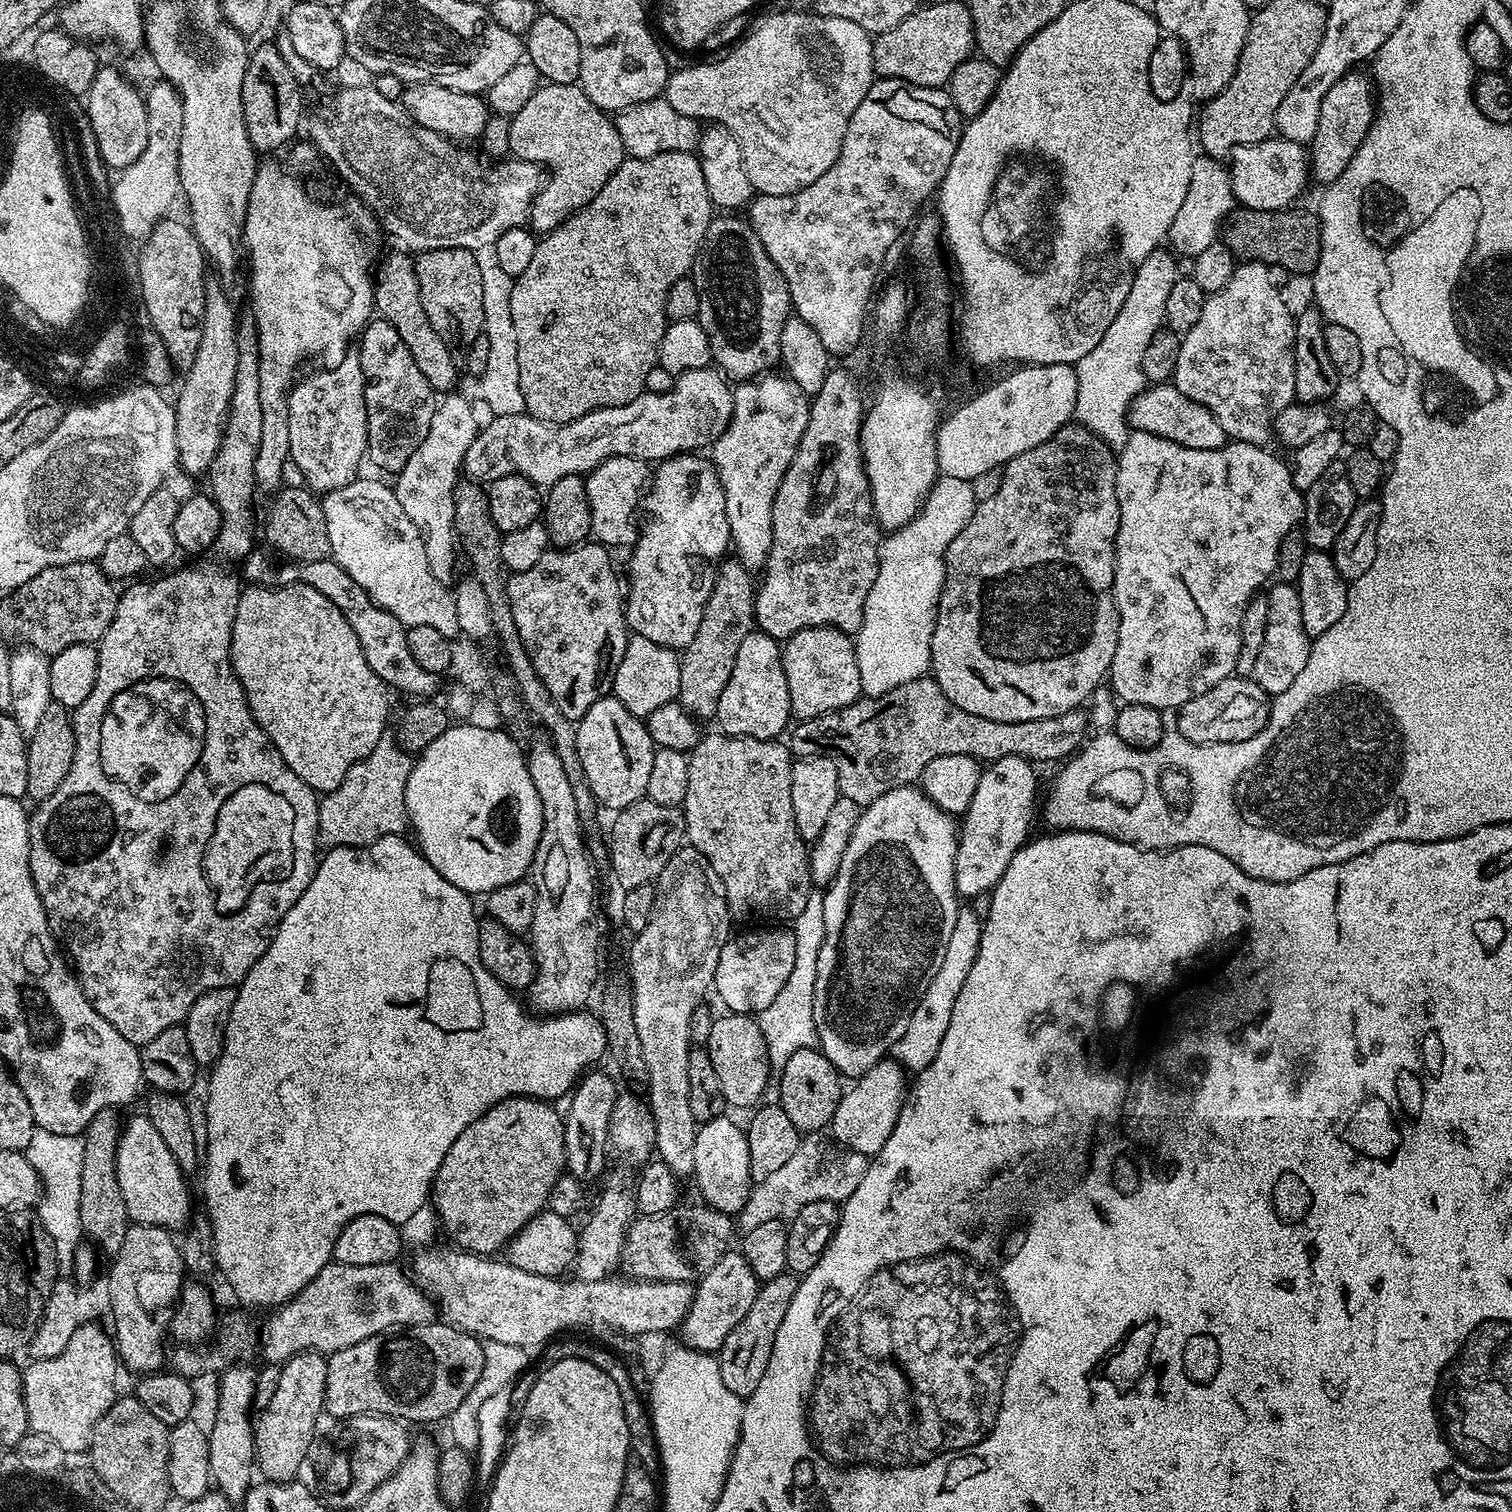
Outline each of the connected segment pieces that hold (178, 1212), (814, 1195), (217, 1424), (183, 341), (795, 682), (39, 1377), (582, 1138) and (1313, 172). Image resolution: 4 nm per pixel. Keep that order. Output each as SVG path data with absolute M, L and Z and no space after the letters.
M147 1115L127 1118L117 1143L116 1166L119 1189L122 1190L122 1199L131 1223L169 1230L183 1229L189 1223L192 1196L184 1181L187 1180L186 1173L178 1166L178 1162L174 1162L174 1154L170 1154L166 1142L162 1142L158 1130L154 1130L154 1122L150 1122Z
M821 1132L807 1133L794 1155L769 1178L757 1181L747 1198L746 1206L737 1213L736 1226L741 1233L754 1230L763 1222L789 1221L810 1202L834 1201L842 1204L855 1187L862 1182L868 1169L869 1157L861 1152L837 1144L829 1135Z
M229 1366L219 1373L220 1393L216 1396L216 1417L208 1432L210 1446L210 1470L213 1485L223 1493L234 1506L243 1505L248 1489L254 1483L254 1469L257 1467L254 1405L257 1369Z
M165 218L155 226L152 227L152 233L146 238L146 243L144 249L138 252L138 259L140 265L140 274L141 274L141 286L142 286L142 298L145 299L146 310L149 312L150 322L153 324L154 330L157 331L157 334L162 338L162 342L166 346L168 355L170 357L171 363L177 364L180 367L180 370L186 370L194 362L194 354L198 350L198 342L202 342L202 314L204 313L204 282L206 279L206 273L204 273L204 264L206 268L206 257L204 254L204 249L201 248L199 242L196 241L196 236L192 233L191 227L187 223L184 224L180 220L172 220L173 218Z
M837 628L798 630L789 640L783 641L782 655L784 657L784 669L786 670L786 686L790 690L792 715L797 721L818 718L831 712L837 712L846 706L850 706L855 700L861 699L856 645L849 633Z
M82 1322L78 1326L78 1330L74 1330L74 1335L66 1345L66 1350L62 1350L62 1354L58 1354L58 1358L32 1360L29 1365L29 1368L23 1369L23 1376L26 1414L31 1431L52 1438L67 1454L87 1453L92 1447L94 1426L118 1398L118 1391L116 1392L118 1357L113 1337L107 1331L104 1333L96 1324Z
M592 1070L577 1083L570 1099L567 1101L568 1113L563 1113L564 1121L564 1166L567 1175L581 1182L596 1180L604 1170L604 1163L610 1155L608 1131L611 1114L618 1095L616 1084L604 1072Z
M1360 70L1348 72L1330 90L1326 90L1326 98L1322 98L1322 110L1318 113L1318 130L1314 130L1314 138L1310 145L1310 176L1320 186L1327 186L1340 177L1342 170L1354 158L1358 146L1366 138L1378 111L1374 99L1374 84Z

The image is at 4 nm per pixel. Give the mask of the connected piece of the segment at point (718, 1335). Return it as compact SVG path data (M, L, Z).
M730 1250L718 1258L718 1262L714 1262L714 1270L700 1277L695 1285L692 1305L683 1320L683 1343L698 1352L719 1353L722 1342L726 1342L726 1334L730 1334L730 1330L746 1318L750 1306L754 1306L760 1285L761 1281L756 1279L754 1270L750 1270L743 1251Z

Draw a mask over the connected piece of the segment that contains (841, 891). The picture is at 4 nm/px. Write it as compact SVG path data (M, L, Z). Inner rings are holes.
M919 786L890 790L886 794L882 794L882 798L874 798L874 802L867 804L861 811L858 822L850 834L846 854L842 854L842 866L838 866L838 874L822 892L824 897L822 906L824 937L822 938L822 950L818 952L818 970L812 991L812 1017L816 1023L818 1047L826 1058L830 1058L832 1065L840 1071L841 1077L858 1077L891 1053L894 1042L898 1042L898 1038L902 1038L902 1034L906 1034L906 1026L910 1026L912 1011L918 1006L922 994L926 994L930 982L934 982L934 978L946 958L946 946L950 946L950 934L954 934L954 918L958 911L958 903L956 904L958 893L954 882L957 839L957 821L950 813L943 812Z

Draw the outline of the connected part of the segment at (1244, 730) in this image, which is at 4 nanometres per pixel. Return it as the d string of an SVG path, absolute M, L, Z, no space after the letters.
M1233 674L1222 678L1218 686L1210 686L1206 694L1198 694L1198 698L1190 698L1190 702L1175 709L1174 731L1186 738L1186 742L1195 744L1242 742L1246 738L1254 738L1258 730L1268 725L1269 707L1270 697L1262 690L1262 686L1247 676Z

